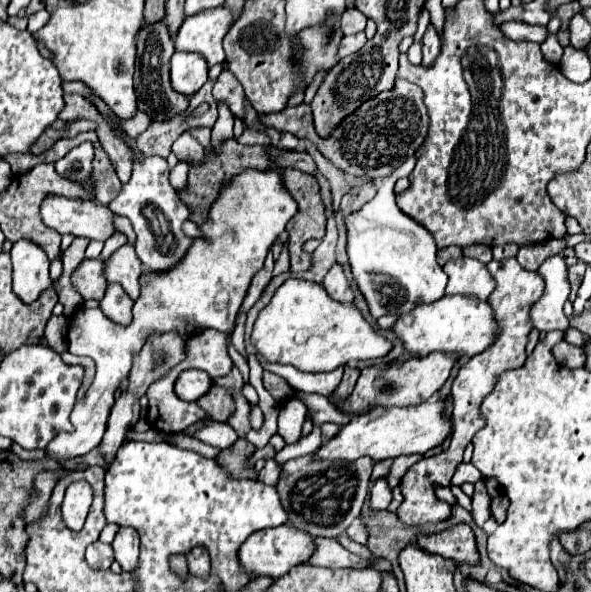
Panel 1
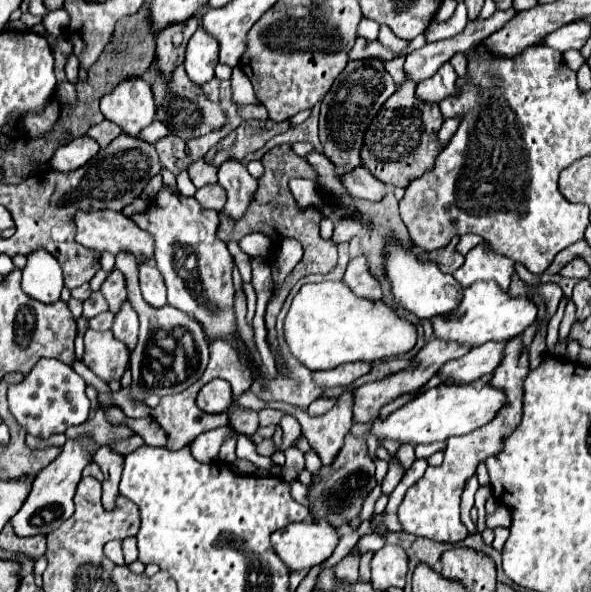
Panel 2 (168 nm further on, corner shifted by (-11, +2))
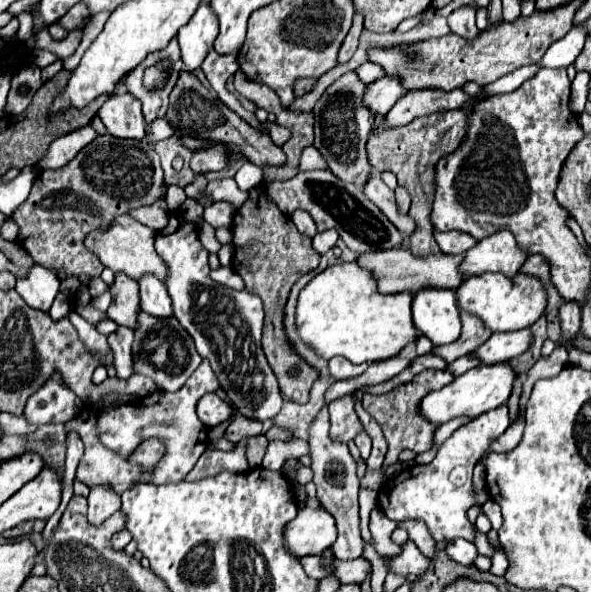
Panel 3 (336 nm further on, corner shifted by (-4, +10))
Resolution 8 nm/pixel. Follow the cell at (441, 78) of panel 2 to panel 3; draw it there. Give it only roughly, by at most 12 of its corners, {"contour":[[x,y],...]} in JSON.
{"contour":[[409,90],[389,110],[385,126],[417,116],[457,110],[469,100],[461,90]]}

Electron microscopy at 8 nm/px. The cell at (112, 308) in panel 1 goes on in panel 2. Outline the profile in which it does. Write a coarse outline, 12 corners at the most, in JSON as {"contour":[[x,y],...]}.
{"contour":[[130,304],[116,314],[112,332],[128,350],[138,340],[138,314]]}

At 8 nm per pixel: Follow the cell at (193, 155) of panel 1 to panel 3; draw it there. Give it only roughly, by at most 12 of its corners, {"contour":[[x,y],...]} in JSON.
{"contour":[[195,174],[185,187],[187,197],[204,208],[213,203],[204,193],[207,176]]}

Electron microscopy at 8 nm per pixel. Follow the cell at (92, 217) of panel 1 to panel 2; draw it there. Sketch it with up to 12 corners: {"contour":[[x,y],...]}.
{"contour":[[122,212],[76,214],[76,240],[98,254],[154,256],[152,236]]}

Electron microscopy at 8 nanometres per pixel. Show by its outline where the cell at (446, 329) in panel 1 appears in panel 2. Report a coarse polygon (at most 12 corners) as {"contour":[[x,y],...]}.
{"contour":[[496,282],[464,290],[458,316],[432,320],[440,340],[480,346],[518,336],[538,306]]}

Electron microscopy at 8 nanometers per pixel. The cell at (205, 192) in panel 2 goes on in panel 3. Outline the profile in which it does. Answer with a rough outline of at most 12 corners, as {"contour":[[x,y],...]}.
{"contour":[[233,178],[211,180],[205,188],[207,198],[227,200],[239,208],[247,200]]}

